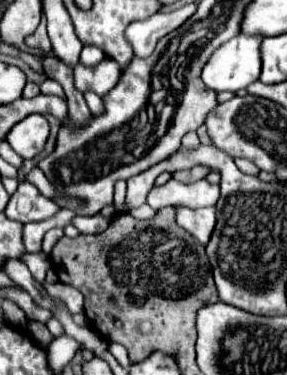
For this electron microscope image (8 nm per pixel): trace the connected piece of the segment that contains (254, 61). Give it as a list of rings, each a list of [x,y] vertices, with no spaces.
[[[237,34],[235,38],[219,46],[203,68],[201,80],[205,82],[205,86],[217,92],[237,92],[255,82],[261,72],[261,40],[263,38]]]

